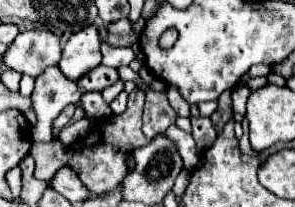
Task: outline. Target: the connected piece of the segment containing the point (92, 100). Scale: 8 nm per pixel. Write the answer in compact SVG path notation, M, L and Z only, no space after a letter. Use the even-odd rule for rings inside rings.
M90 91L90 93L82 93L82 107L86 111L86 117L92 123L98 123L100 119L108 119L108 115L112 115L110 105L102 99L100 91Z

